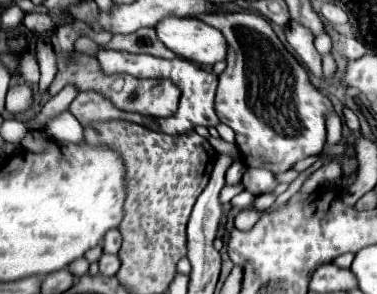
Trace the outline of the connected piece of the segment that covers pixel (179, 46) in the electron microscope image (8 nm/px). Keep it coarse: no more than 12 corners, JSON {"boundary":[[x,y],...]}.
{"boundary":[[167,17],[159,39],[181,59],[211,67],[227,59],[221,31]]}

